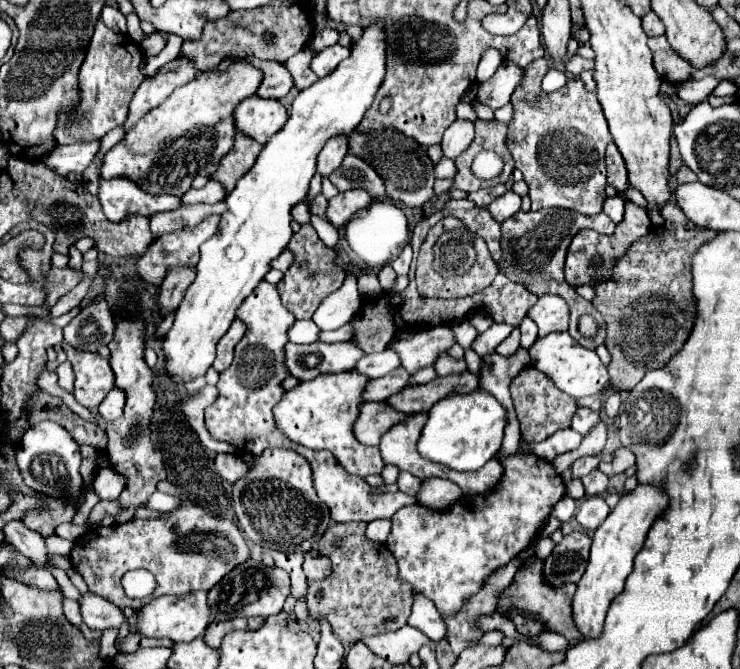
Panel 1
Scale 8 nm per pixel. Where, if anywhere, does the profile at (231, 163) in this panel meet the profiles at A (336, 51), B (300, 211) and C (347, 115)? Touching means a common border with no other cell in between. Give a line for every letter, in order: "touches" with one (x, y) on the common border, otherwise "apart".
A: apart
B: apart
C: touches (246, 171)

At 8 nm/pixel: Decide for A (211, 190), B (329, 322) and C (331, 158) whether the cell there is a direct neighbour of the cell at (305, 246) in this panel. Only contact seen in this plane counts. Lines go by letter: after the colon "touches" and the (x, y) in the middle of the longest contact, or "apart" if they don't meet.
A: apart
B: touches (328, 295)
C: apart

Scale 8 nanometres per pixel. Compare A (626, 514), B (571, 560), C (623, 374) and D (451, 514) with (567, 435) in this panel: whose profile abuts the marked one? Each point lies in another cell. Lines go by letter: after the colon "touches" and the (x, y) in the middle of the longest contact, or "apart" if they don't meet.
A: apart
B: apart
C: apart
D: touches (536, 455)

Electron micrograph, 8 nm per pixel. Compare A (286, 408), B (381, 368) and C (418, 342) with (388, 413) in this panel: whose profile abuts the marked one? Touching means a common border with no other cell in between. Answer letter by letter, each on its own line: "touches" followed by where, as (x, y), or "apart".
A: touches (355, 434)
B: apart
C: apart

